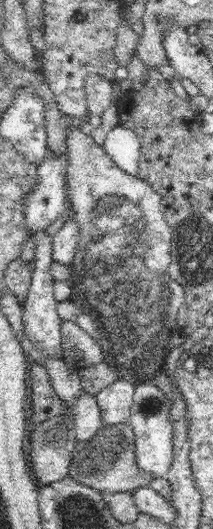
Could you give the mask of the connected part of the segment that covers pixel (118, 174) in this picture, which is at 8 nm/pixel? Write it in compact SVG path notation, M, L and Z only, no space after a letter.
M69 125L69 133L67 133L67 169L66 171L66 187L67 197L71 202L71 215L74 215L74 219L79 227L79 242L78 249L75 253L73 264L71 266L71 278L67 281L70 291L70 300L74 303L82 304L85 308L95 316L99 326L100 334L107 338L107 345L105 347L108 355L108 359L112 365L115 365L120 378L123 380L131 381L135 387L145 381L151 381L157 377L157 373L164 367L164 359L166 358L167 352L167 340L177 330L176 316L181 309L185 301L185 293L182 286L175 280L169 278L169 267L172 261L171 258L171 241L172 230L166 223L162 213L162 198L154 190L154 187L145 179L141 177L135 177L129 175L123 171L119 166L111 159L111 156L104 150L104 146L99 145L90 136L88 130L85 127L74 127Z

